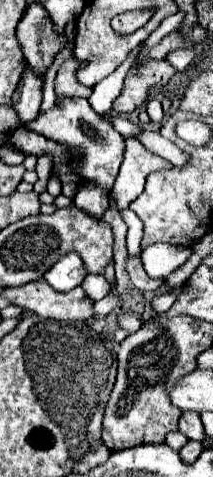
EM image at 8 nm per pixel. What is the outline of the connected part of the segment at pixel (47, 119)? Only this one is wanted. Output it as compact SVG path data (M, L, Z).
M62 98L60 104L56 104L52 110L38 116L28 130L40 132L46 138L52 138L54 142L66 146L70 150L70 166L72 170L86 182L96 182L104 186L106 190L112 190L114 180L118 176L120 164L124 160L124 136L114 130L114 126L100 114L96 114L88 100L82 98Z

